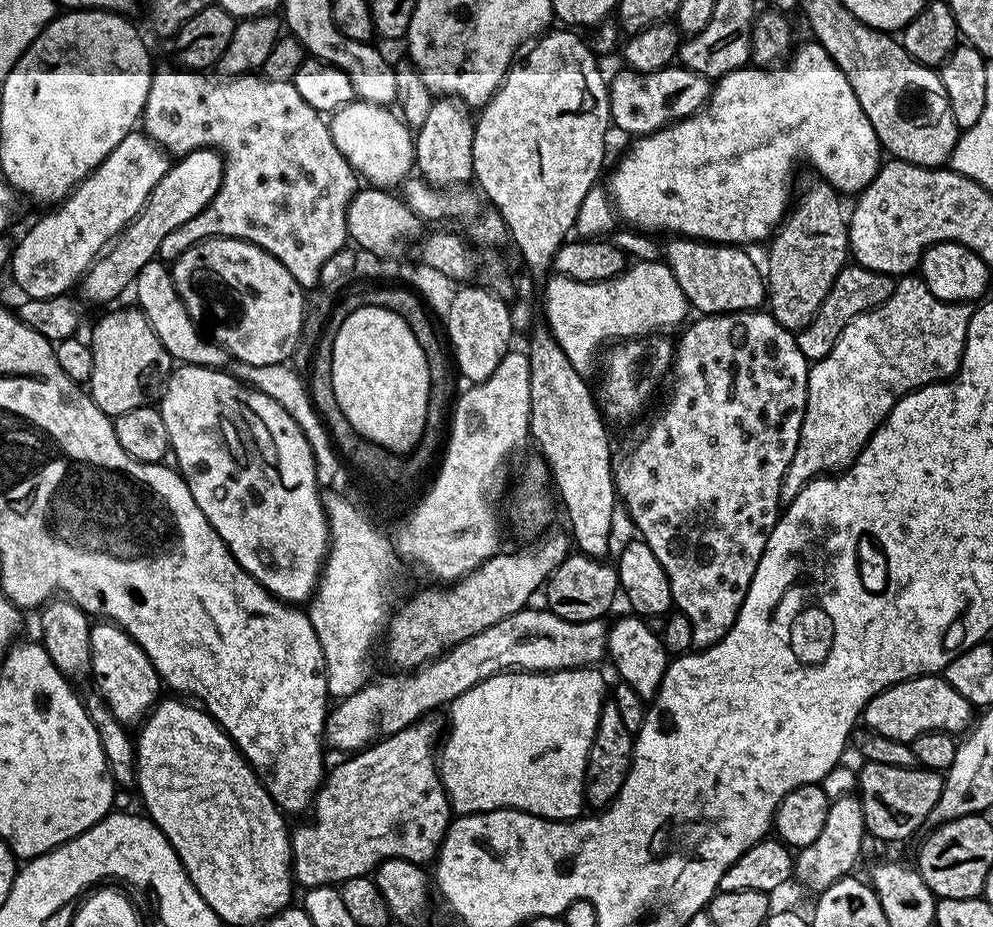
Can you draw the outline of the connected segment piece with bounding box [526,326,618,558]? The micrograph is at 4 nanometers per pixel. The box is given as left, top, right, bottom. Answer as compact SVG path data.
M547 327L533 330L526 351L530 362L528 431L534 444L536 440L540 447L539 455L548 466L555 491L556 488L560 491L560 500L568 515L571 543L575 547L577 544L583 555L607 557L608 547L612 544L612 523L616 520L618 497L612 444L608 441L608 428L604 425L601 405L598 400L596 405L584 381L587 380L585 373L574 370L570 358L566 358Z

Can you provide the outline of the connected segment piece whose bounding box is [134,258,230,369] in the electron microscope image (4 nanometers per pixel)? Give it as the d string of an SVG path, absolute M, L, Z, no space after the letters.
M157 258L146 262L142 270L138 270L134 293L136 292L135 307L146 314L154 334L158 334L158 342L166 346L173 361L180 364L197 364L203 368L223 369L229 363L230 357L222 345L209 338L202 331L201 325L195 324L172 284L172 274L169 265Z

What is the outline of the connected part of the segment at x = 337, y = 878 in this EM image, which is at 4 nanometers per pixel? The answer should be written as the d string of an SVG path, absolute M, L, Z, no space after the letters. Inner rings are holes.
M425 718L417 720L416 723L406 726L400 732L396 732L393 736L385 736L377 739L371 746L349 755L336 769L329 771L324 777L324 782L316 792L316 798L312 801L310 809L310 817L305 824L300 824L291 829L292 838L292 874L297 885L301 884L301 889L307 890L314 887L322 887L324 885L339 886L350 878L358 878L375 873L376 867L384 860L390 858L406 858L410 862L424 866L435 861L437 852L440 851L440 844L444 841L444 835L448 832L450 823L450 805L448 803L448 795L444 789L444 783L440 781L440 770L438 767L438 741L442 736L442 724L436 718Z

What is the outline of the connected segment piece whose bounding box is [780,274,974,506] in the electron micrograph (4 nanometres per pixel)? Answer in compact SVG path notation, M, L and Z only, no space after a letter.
M908 274L896 280L894 294L884 304L858 314L834 342L834 350L826 358L815 361L808 370L808 397L802 418L802 430L794 458L784 475L780 503L786 506L811 480L825 474L839 474L850 467L858 454L866 447L876 429L892 413L896 401L909 396L928 384L947 382L960 370L964 357L968 323L974 308L971 303L951 304L949 300L939 300L924 285L916 274Z

